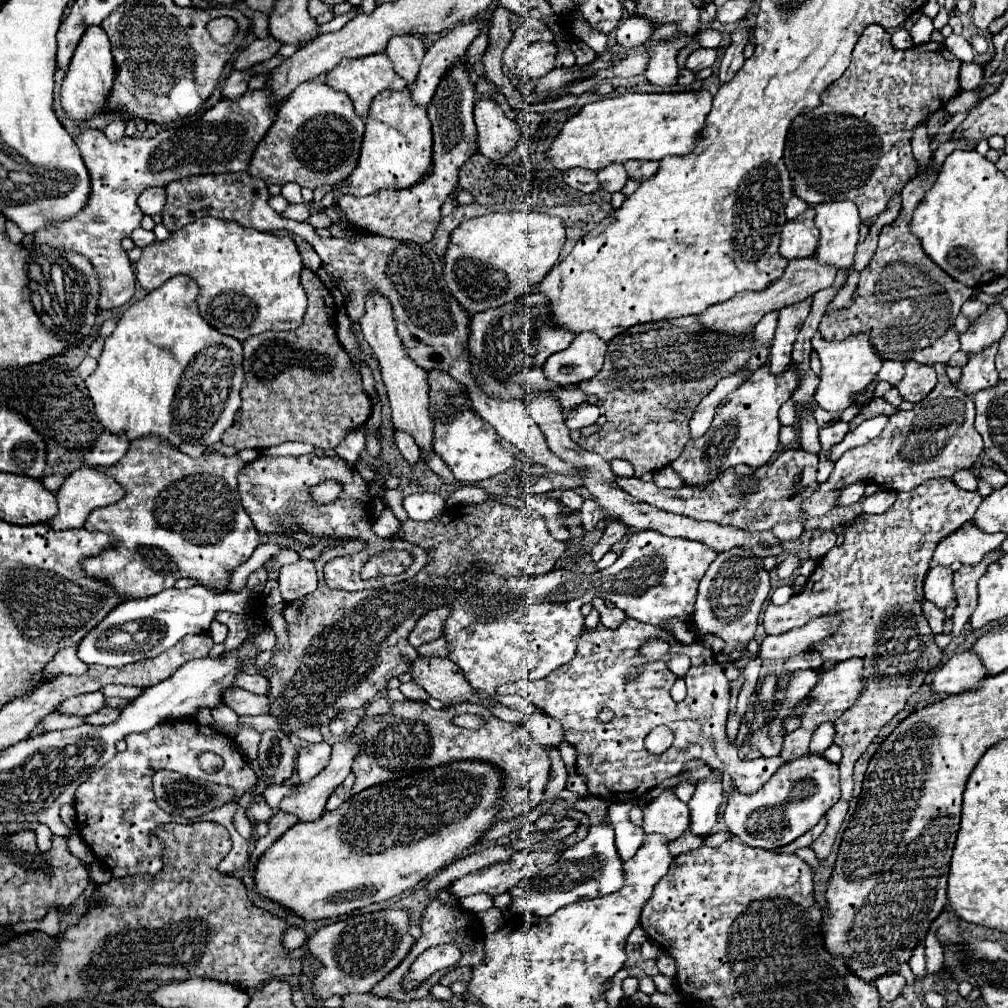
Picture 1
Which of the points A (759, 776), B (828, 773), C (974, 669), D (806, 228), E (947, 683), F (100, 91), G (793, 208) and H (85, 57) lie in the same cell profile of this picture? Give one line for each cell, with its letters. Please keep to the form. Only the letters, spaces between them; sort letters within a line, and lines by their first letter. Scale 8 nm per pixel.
A
B
C E
D
F H
G

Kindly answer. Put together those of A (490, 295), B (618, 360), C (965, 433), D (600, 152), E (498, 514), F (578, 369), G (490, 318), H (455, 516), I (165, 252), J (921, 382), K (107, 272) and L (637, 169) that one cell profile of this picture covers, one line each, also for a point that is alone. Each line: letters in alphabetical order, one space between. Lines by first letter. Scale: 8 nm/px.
A
B
C
D
E H
F
G
I
J
K
L

